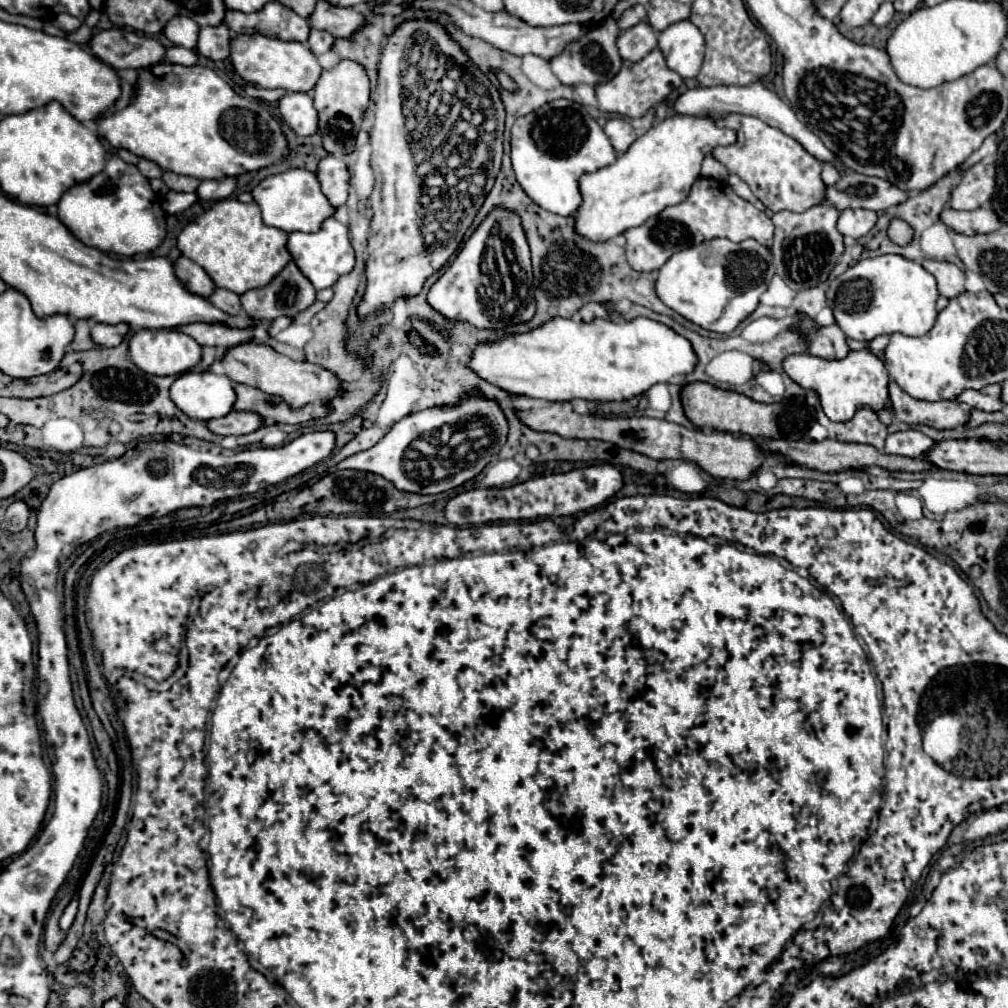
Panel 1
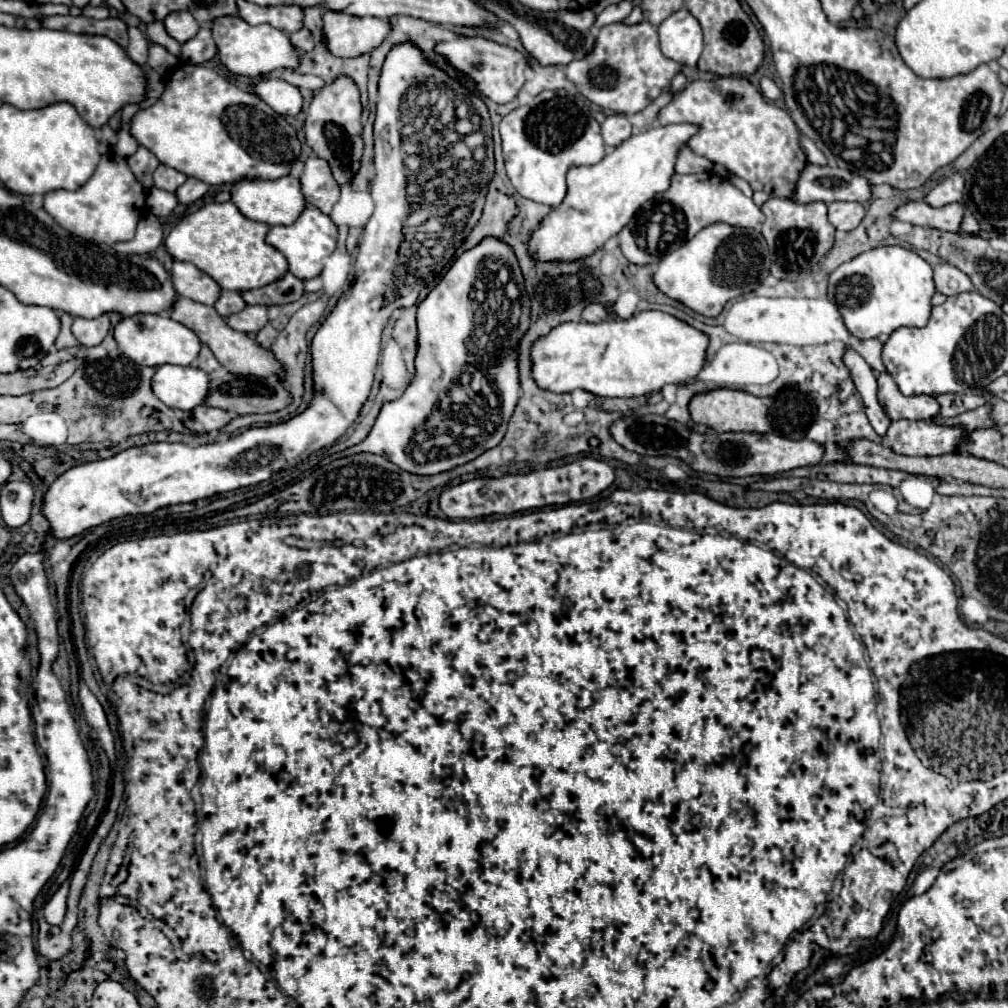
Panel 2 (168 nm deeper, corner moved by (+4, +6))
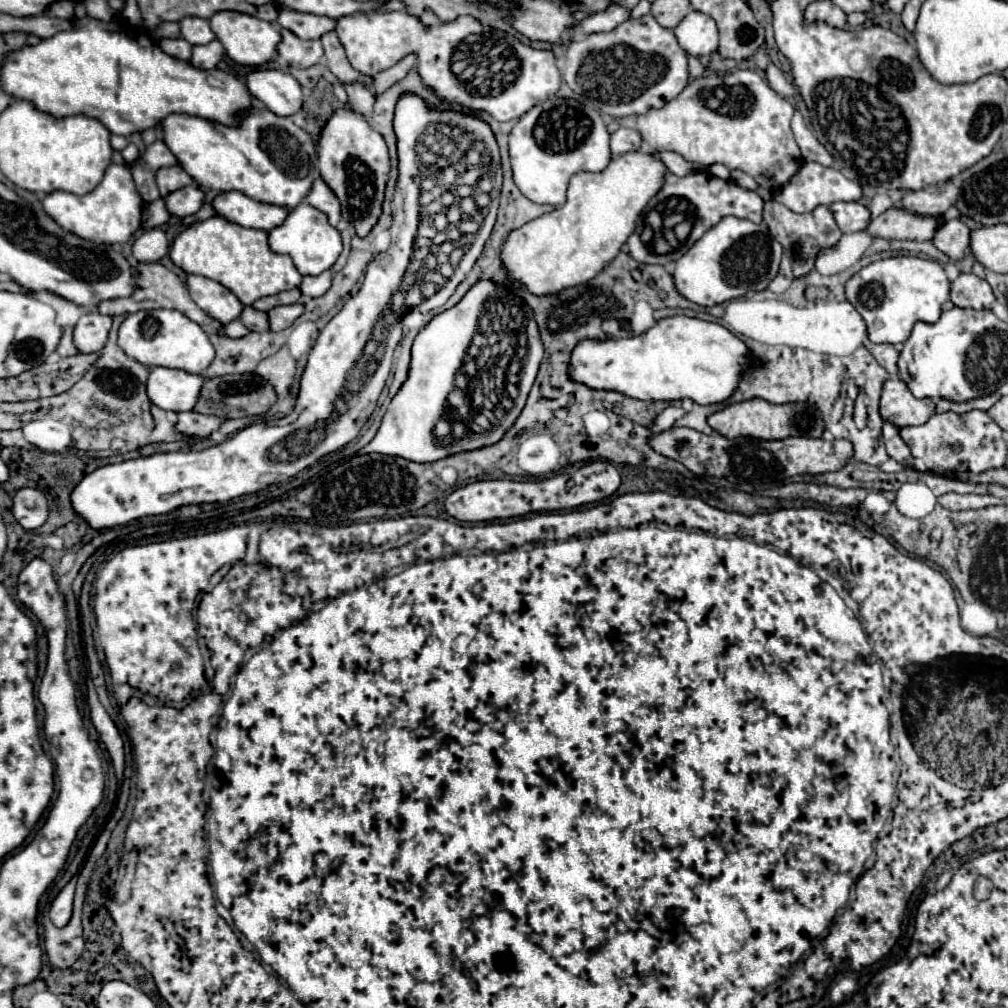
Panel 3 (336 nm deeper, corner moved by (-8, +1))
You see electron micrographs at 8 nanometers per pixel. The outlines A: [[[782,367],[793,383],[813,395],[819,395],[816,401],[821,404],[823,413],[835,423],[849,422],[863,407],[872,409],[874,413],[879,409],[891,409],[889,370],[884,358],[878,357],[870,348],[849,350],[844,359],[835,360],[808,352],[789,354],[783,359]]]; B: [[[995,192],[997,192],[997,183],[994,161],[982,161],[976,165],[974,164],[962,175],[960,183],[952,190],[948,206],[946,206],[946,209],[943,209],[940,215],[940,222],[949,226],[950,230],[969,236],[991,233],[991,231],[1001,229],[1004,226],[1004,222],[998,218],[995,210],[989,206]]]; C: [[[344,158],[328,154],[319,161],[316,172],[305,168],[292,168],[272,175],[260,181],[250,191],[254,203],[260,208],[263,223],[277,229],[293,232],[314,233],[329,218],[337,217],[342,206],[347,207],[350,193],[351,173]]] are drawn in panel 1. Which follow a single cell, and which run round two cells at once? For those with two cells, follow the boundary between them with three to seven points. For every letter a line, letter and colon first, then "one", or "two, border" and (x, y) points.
A: one
B: two, border (988, 205), (974, 209), (957, 209), (947, 206)
C: two, border (316, 172), (315, 174), (320, 182), (322, 192), (340, 209)

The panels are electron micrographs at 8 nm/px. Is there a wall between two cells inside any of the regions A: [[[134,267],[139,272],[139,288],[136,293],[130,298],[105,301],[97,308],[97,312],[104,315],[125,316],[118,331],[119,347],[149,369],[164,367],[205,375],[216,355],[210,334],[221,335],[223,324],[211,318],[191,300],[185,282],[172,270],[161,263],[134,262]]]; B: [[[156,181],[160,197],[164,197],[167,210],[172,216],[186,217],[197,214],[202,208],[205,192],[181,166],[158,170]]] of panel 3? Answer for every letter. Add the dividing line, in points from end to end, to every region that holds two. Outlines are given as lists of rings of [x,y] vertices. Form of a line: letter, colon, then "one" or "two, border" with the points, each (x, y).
A: two, border (125, 316), (141, 309), (176, 309), (196, 321), (209, 334)
B: two, border (193, 183), (172, 191), (164, 197)

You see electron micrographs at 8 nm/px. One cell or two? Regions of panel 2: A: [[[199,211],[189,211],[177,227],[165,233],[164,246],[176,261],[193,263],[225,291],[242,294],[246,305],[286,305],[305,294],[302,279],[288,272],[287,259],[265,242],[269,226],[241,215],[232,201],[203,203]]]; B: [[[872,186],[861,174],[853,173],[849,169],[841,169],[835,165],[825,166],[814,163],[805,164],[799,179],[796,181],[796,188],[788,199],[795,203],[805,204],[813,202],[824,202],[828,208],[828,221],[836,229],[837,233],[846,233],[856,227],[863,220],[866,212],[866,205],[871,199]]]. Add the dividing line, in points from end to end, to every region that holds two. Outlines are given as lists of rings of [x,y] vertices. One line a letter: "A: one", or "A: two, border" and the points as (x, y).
A: two, border (287, 272), (277, 280), (257, 288), (250, 288), (242, 294)
B: two, border (827, 204), (835, 200), (858, 201), (864, 204)

